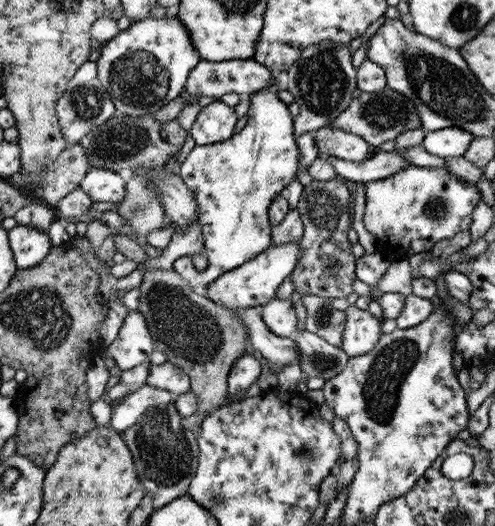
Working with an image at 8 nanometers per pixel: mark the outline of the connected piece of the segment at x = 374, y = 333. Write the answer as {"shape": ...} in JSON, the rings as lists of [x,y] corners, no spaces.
{"shape":[[[350,305],[347,314],[346,328],[343,332],[341,349],[349,358],[362,356],[370,352],[383,335],[379,318],[372,316],[369,311],[362,310],[356,305]]]}

